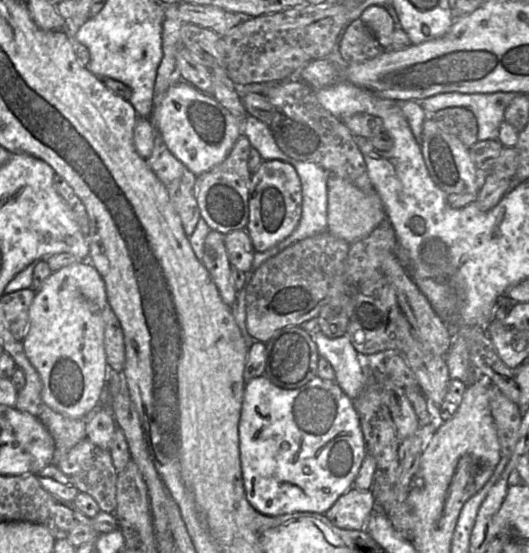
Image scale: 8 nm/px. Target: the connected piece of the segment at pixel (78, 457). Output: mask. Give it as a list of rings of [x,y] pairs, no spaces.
[[[85,438],[66,454],[57,467],[73,481],[79,492],[90,495],[97,502],[100,511],[114,514],[118,472],[113,465],[110,450],[102,449]]]

